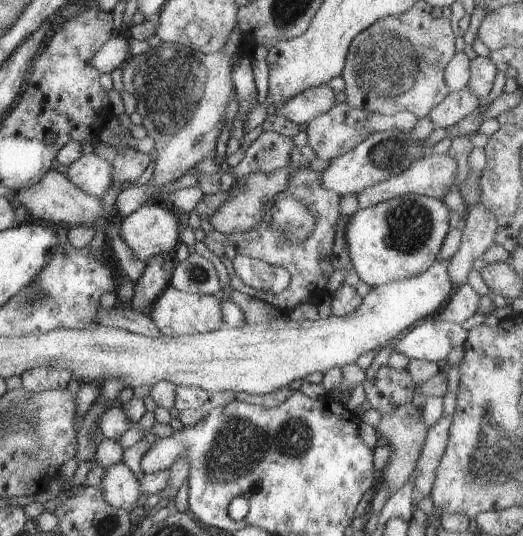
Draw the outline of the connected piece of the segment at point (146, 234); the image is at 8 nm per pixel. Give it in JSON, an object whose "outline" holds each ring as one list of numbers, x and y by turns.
{"outline":[[150,200,119,221,119,233,123,243,132,250,136,258,143,261,177,248,180,243,180,226,177,211,168,208,165,210,156,200]]}

